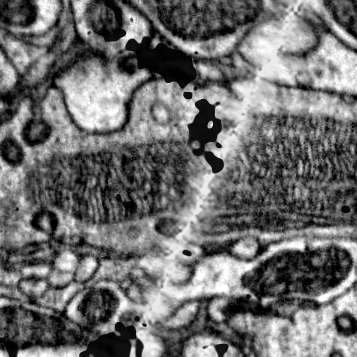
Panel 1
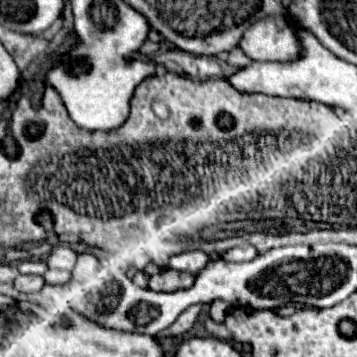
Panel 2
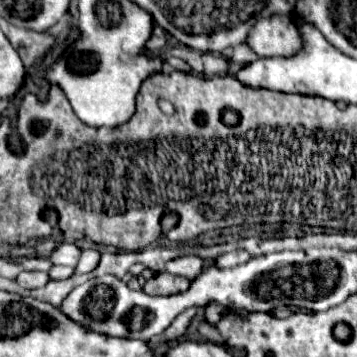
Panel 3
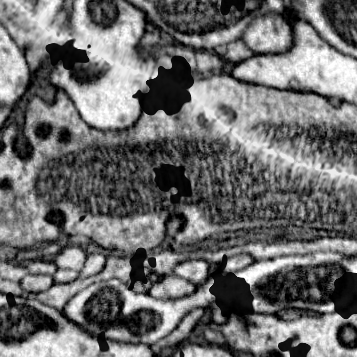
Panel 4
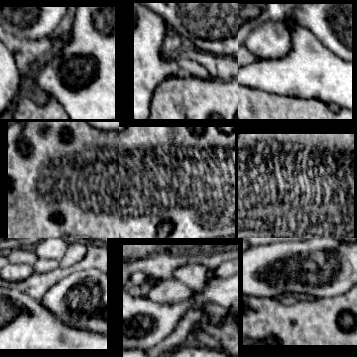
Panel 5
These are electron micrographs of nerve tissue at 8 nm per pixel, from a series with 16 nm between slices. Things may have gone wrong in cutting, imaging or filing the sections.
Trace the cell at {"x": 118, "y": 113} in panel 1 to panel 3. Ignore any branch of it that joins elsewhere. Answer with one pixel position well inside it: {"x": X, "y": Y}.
{"x": 101, "y": 76}

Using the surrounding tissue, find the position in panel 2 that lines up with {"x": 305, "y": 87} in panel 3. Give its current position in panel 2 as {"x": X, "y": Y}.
{"x": 300, "y": 91}

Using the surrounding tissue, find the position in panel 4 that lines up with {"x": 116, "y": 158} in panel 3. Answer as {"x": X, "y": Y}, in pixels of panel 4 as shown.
{"x": 122, "y": 161}

